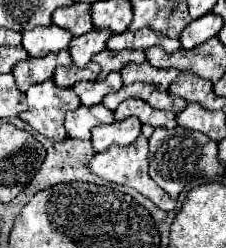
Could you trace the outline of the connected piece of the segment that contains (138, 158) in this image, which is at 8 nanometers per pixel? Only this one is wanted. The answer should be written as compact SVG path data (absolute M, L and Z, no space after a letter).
M141 134L133 144L125 148L107 148L105 152L95 154L89 162L93 174L111 180L115 184L127 184L153 200L161 210L173 210L175 200L169 200L167 192L161 192L153 178L149 176L149 158L147 158L147 138Z

